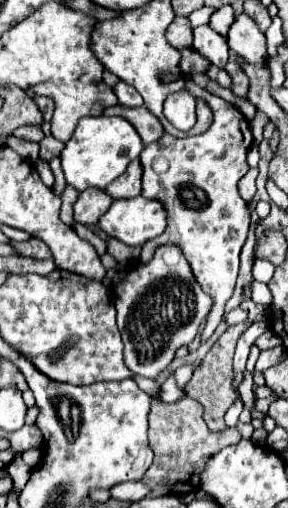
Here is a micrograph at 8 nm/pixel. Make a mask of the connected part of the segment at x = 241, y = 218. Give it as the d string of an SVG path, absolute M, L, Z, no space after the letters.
M186 77L186 91L172 93L164 101L164 115L172 121L172 97L202 97L208 101L214 113L212 127L194 137L174 137L164 133L156 143L150 143L140 153L142 163L142 195L156 199L164 205L168 213L166 231L144 243L140 263L148 263L154 251L162 245L176 245L182 249L188 259L196 281L204 291L214 299L206 326L200 339L208 341L214 329L220 325L224 315L226 301L232 297L236 277L238 277L238 255L246 241L250 227L250 209L248 203L238 193L238 181L246 175L248 163L246 153L252 145L250 125L244 115L228 101L208 93L198 87L190 77Z

